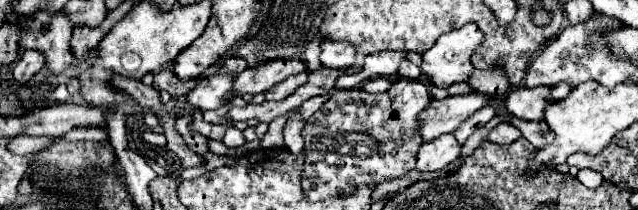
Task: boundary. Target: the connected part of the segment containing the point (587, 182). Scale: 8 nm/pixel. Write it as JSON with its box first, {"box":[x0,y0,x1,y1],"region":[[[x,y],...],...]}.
{"box":[577,168,603,189],"region":[[[585,168],[579,170],[577,178],[584,186],[590,189],[595,189],[603,183],[603,177],[600,173],[591,169]]]}

